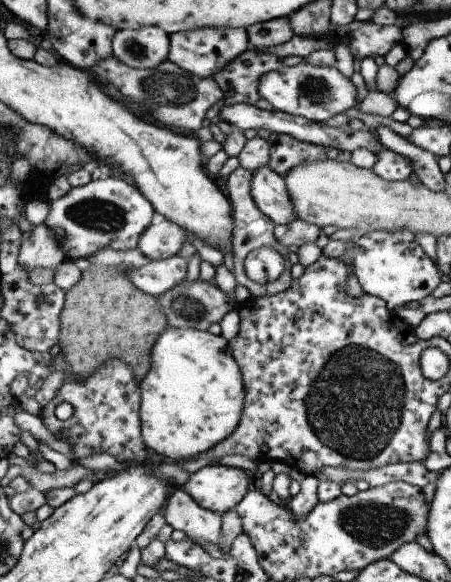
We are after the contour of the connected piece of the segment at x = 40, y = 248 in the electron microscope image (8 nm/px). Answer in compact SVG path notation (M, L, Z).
M43 222L22 245L20 262L27 269L51 268L55 270L67 261L66 250L60 246L58 236Z

